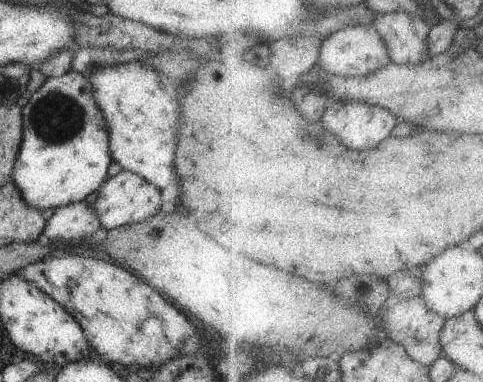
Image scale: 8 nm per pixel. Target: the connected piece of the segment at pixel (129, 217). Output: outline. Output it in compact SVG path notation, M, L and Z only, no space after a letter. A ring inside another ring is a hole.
M124 169L114 176L109 176L106 182L100 185L97 192L93 207L98 214L102 228L106 228L106 230L142 222L142 220L158 214L163 204L161 190L156 185Z

